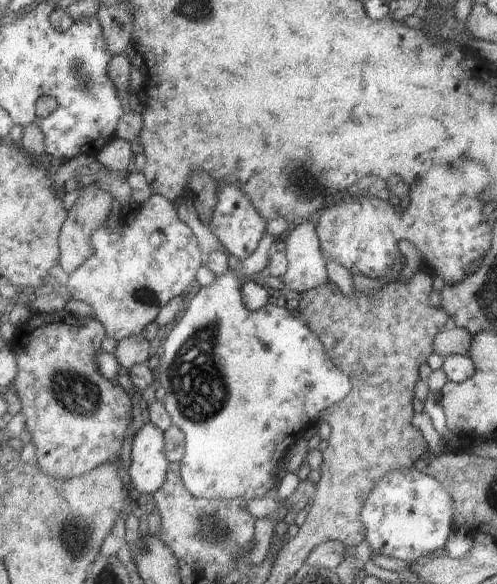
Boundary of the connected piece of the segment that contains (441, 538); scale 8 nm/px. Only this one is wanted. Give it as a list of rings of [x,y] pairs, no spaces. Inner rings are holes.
[[[413,467],[385,476],[365,502],[361,517],[368,529],[366,541],[372,549],[407,564],[442,548],[454,528],[453,513],[452,496],[440,482]]]

